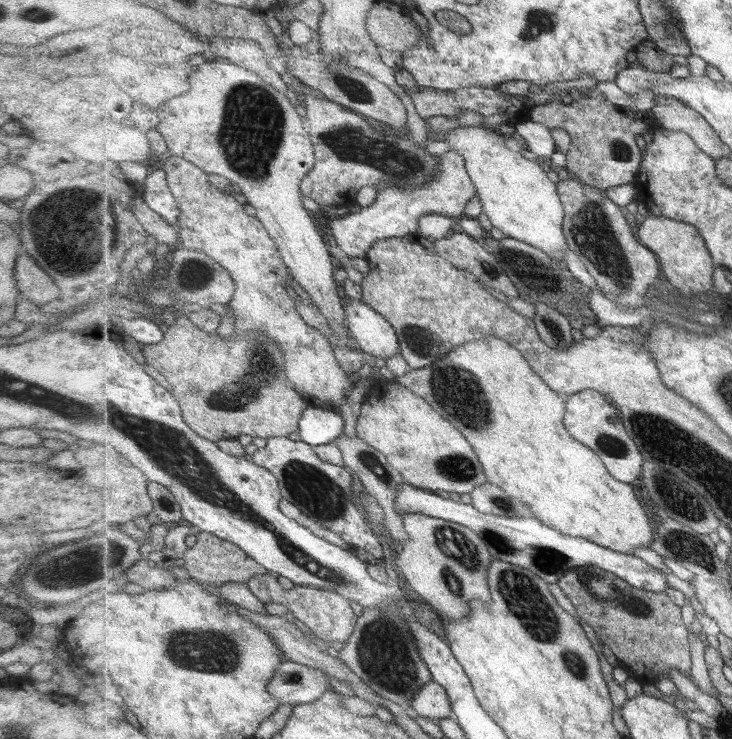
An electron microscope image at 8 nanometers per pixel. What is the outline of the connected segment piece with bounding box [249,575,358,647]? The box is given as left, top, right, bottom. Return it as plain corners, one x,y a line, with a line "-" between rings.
257,575
249,581
249,588
257,598
264,603
281,603
289,609
298,620
305,624
314,636
318,636
326,644
337,647
344,645
355,632
358,617
351,608
349,599
337,592
321,589
315,586
297,586
284,590
279,580
271,575

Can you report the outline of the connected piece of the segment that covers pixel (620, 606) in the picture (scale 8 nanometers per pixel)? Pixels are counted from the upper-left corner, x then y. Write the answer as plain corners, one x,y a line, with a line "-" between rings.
579,566
568,572
558,585
570,599
579,617
589,624
605,644
632,672
641,685
655,685
660,679
671,680
672,671
691,674
691,648
681,607
669,593
638,589
599,566

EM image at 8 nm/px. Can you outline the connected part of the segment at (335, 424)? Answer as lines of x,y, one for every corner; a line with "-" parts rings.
309,406
301,417
298,434
301,441
311,446
323,446
343,436
343,428
345,420
337,409

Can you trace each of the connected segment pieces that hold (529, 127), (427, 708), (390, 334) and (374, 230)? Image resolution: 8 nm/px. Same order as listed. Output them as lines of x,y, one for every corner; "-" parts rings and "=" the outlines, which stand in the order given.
523,120
515,125
515,131
527,143
528,149
539,157
553,156
557,152
557,144
552,135
552,128
543,122
=
435,681
426,685
413,700
411,707
419,716
431,720
449,719
454,714
448,691
=
350,299
345,309
348,329
359,348
382,359
401,352
400,338
392,324
363,299
=
448,150
442,156
439,156
439,168
438,174
426,184
422,186
417,186
416,188
407,188
406,190
402,190
401,188
391,187
391,198
389,198
389,188
387,190
381,190
379,192
379,198
376,199
375,206
369,206
368,208
362,208
358,214
347,214
343,218
341,217
331,217
330,228
331,233
335,236
335,241
339,249
341,249
347,257
357,257
361,259
366,259
368,251
372,249
372,247
378,242
383,241
391,238
404,238
408,234
415,233
418,231
420,219
423,216
428,216
429,214
439,214
442,216
447,216
448,218
464,218
465,217
465,210
468,206
468,203
478,196
476,187
473,185
473,180
470,178
469,172
467,171
467,167
465,167
465,157
461,157
461,154
457,153
457,151

